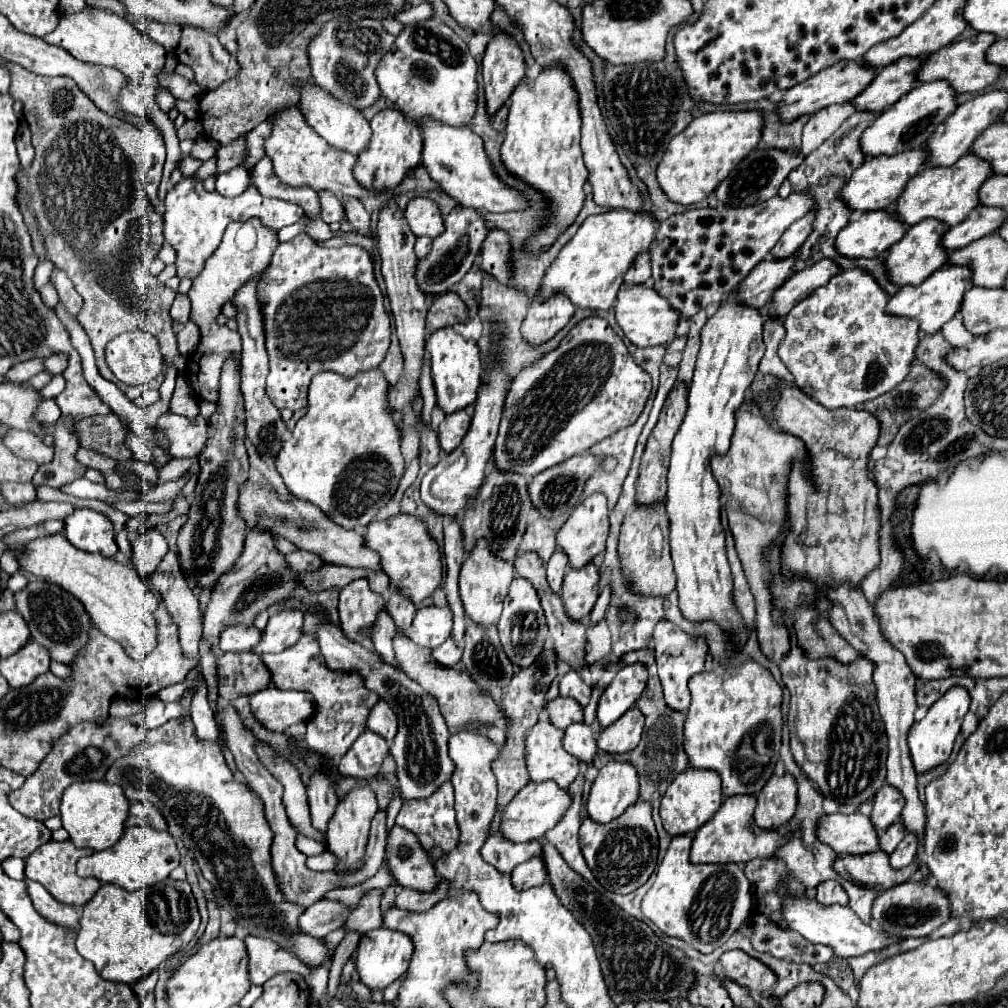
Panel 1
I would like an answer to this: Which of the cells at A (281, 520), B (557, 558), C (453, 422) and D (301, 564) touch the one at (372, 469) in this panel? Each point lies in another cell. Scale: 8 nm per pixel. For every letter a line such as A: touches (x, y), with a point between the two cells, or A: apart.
A: touches (324, 513)
B: apart
C: apart
D: apart

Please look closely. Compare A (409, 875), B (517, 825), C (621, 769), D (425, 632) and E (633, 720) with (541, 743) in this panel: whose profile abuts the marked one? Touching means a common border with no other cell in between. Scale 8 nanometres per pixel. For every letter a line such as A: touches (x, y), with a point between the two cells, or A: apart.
A: apart
B: touches (552, 780)
C: apart
D: apart
E: apart

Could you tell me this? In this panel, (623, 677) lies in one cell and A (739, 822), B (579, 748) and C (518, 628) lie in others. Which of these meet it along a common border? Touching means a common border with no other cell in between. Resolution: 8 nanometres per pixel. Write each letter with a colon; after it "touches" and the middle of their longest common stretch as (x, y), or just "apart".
A: apart
B: touches (599, 723)
C: apart

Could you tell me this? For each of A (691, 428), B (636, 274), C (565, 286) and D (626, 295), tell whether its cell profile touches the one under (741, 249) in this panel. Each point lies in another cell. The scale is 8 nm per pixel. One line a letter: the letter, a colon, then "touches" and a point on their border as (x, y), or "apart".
A: touches (728, 293)
B: touches (650, 262)
C: touches (654, 237)
D: touches (667, 301)

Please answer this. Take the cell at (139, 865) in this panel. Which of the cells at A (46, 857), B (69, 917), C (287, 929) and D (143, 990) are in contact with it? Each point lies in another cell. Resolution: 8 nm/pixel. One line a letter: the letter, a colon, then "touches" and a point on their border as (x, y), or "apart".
A: touches (82, 875)
B: apart
C: touches (172, 835)
D: apart

